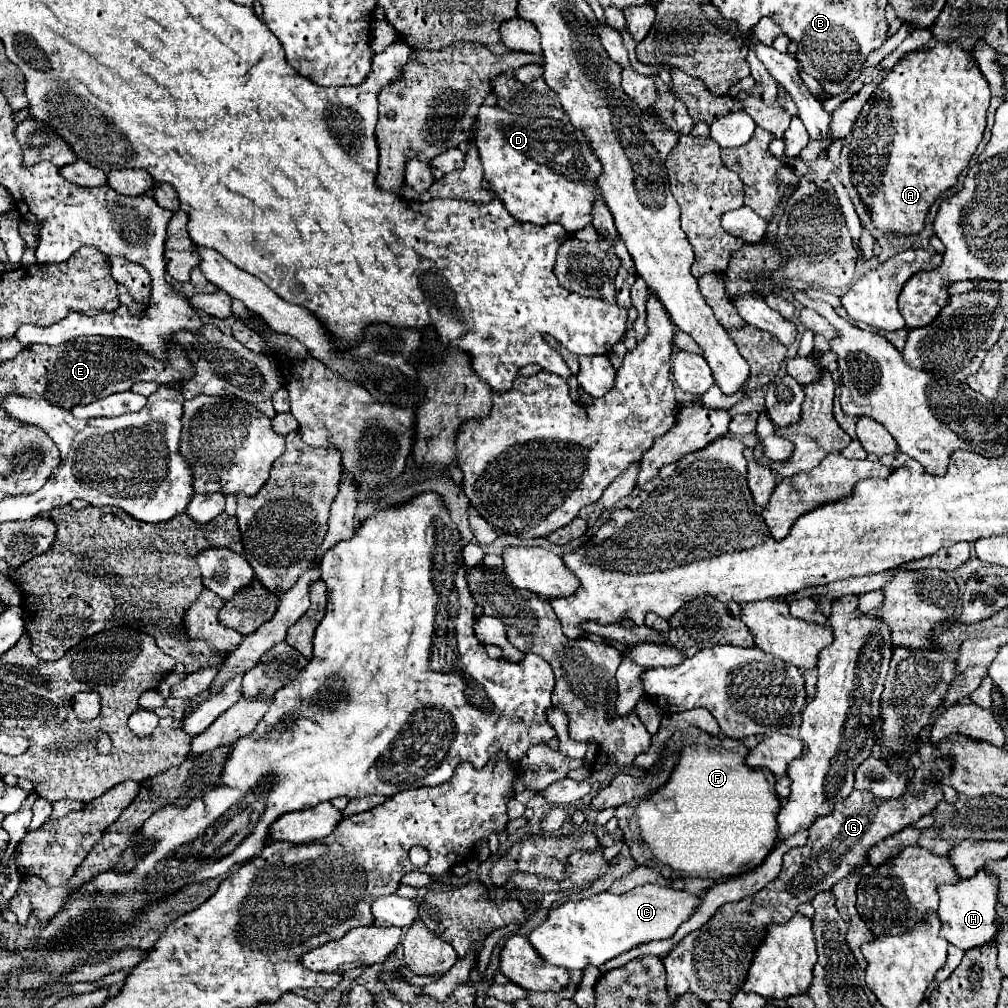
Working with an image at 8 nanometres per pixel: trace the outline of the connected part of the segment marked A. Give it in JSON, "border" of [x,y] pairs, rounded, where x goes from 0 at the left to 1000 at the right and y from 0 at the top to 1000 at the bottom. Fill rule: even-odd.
{"border":[[[949,41],[904,51],[880,70],[876,82],[870,84],[868,92],[854,108],[846,132],[840,136],[844,166],[848,170],[846,182],[852,188],[856,201],[864,207],[866,221],[874,229],[902,233],[916,227],[918,213],[926,199],[949,182],[949,174],[959,166],[973,142],[981,100],[983,90],[979,78],[971,72],[965,53],[951,47]]]}

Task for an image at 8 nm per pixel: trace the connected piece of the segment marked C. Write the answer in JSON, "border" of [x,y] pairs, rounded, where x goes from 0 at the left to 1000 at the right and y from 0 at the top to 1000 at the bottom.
{"border":[[[636,878],[618,888],[600,884],[588,888],[586,892],[563,894],[549,900],[543,912],[527,924],[525,936],[545,957],[555,957],[561,961],[580,961],[582,957],[594,959],[636,936],[666,930],[672,920],[684,912],[691,896],[691,888],[656,878]]]}

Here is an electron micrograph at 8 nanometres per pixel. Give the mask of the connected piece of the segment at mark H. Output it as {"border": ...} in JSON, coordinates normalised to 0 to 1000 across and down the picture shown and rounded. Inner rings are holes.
{"border":[[[971,864],[967,870],[953,872],[947,878],[932,880],[932,902],[930,908],[934,912],[932,928],[945,936],[947,939],[959,943],[963,939],[971,939],[987,928],[987,896],[989,896],[989,874],[983,866]]]}

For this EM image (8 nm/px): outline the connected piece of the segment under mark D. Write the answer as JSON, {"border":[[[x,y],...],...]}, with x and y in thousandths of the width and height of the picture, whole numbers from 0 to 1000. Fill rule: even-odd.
{"border":[[[477,104],[467,126],[467,138],[475,150],[479,162],[479,176],[489,184],[503,209],[515,217],[531,223],[557,221],[561,229],[570,231],[586,221],[586,201],[592,195],[590,178],[596,172],[596,162],[586,152],[582,138],[576,130],[568,128],[563,116],[559,118],[523,118],[519,114],[507,114],[493,104]]]}

